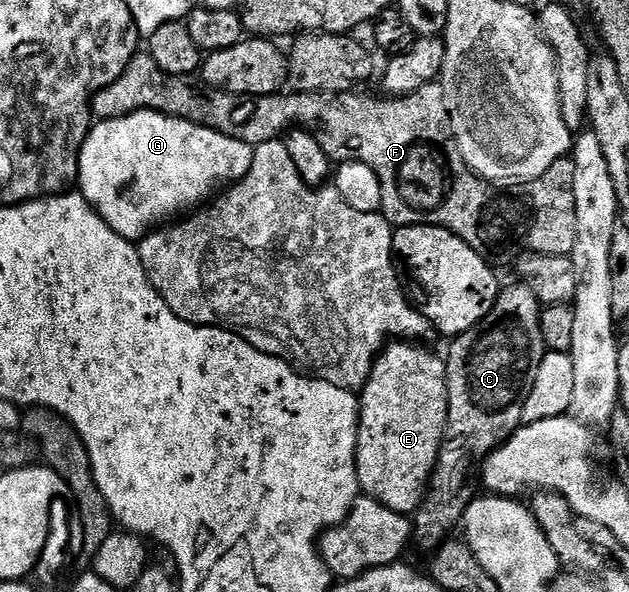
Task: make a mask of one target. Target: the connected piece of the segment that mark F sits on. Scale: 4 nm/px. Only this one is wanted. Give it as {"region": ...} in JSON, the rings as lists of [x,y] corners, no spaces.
{"region":[[[139,53],[135,55],[130,64],[120,73],[120,77],[116,77],[116,81],[112,81],[112,85],[108,85],[102,91],[95,91],[92,100],[92,115],[95,120],[101,121],[104,119],[119,119],[125,115],[131,115],[137,111],[158,111],[162,115],[168,117],[176,117],[183,119],[189,123],[195,123],[201,127],[212,129],[216,133],[224,133],[228,137],[236,137],[236,141],[244,141],[251,145],[259,143],[267,143],[273,139],[279,138],[283,133],[291,130],[297,125],[301,130],[312,133],[312,137],[316,137],[316,141],[320,141],[320,145],[324,149],[324,153],[335,164],[340,163],[356,163],[360,162],[368,165],[372,169],[372,173],[376,173],[376,177],[380,177],[380,197],[382,198],[381,215],[393,225],[399,227],[442,227],[446,231],[450,231],[456,237],[460,237],[471,249],[483,259],[487,261],[495,261],[494,259],[510,259],[521,256],[524,253],[532,255],[548,255],[551,254],[550,247],[550,223],[566,223],[573,225],[576,221],[576,193],[574,192],[574,182],[576,181],[576,165],[573,158],[567,157],[558,159],[556,165],[552,165],[552,169],[548,169],[548,173],[544,173],[540,177],[523,182],[519,191],[514,191],[511,195],[501,195],[499,188],[493,182],[487,181],[474,174],[470,166],[464,161],[464,157],[458,148],[458,142],[454,139],[452,133],[452,125],[448,117],[448,109],[444,101],[444,89],[441,82],[435,81],[424,85],[420,89],[416,89],[410,95],[399,95],[397,97],[385,97],[386,99],[377,99],[374,95],[358,95],[357,90],[353,91],[299,91],[297,93],[279,93],[277,95],[233,95],[227,91],[221,91],[215,87],[209,87],[206,83],[199,81],[194,77],[185,75],[169,75],[164,73],[156,65],[156,61],[152,61],[152,57],[148,53]]]}

